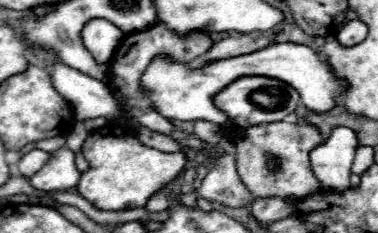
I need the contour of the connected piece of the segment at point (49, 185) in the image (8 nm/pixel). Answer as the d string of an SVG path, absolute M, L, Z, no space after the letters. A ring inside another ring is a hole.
M62 147L52 153L48 163L28 181L42 191L66 191L74 189L80 181L80 171L76 169L76 155L68 147Z

